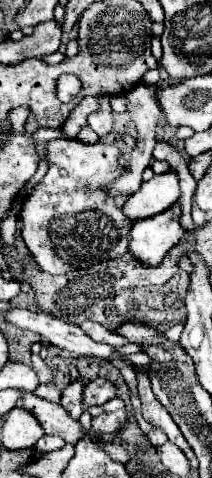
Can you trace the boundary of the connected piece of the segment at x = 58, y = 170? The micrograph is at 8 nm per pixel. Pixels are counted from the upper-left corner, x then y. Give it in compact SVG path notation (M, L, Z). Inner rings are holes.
M59 138L45 144L49 170L25 198L19 212L23 222L21 236L41 270L49 274L65 274L127 252L131 220L123 216L121 208L129 196L109 194L103 188L105 182L119 176L119 156L121 152L113 144L103 142L85 144L77 138ZM81 214L93 214L93 218L73 218Z

